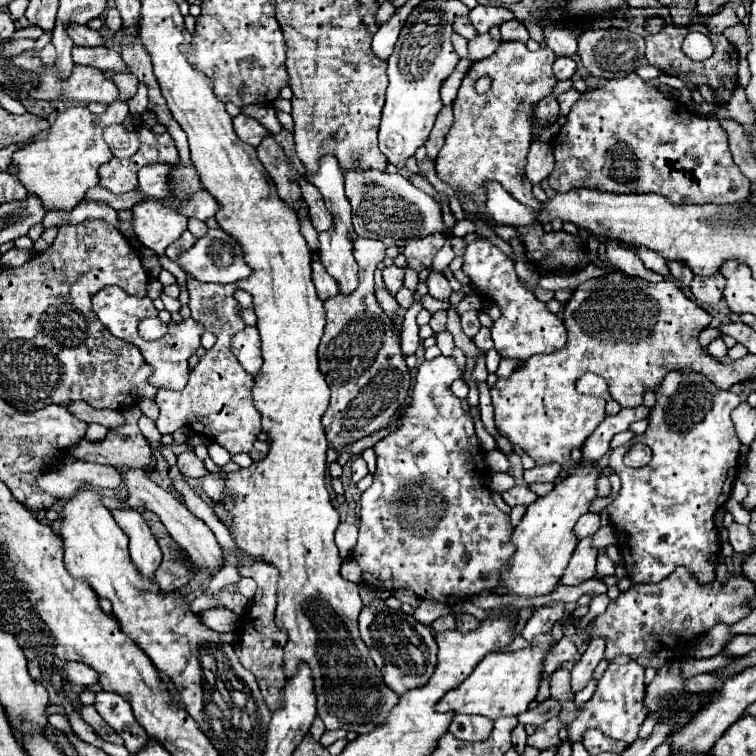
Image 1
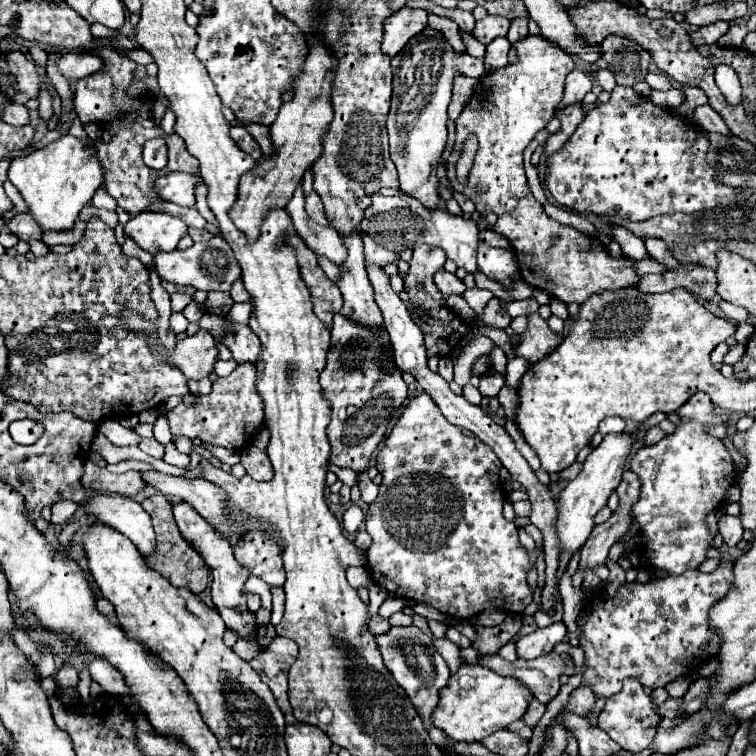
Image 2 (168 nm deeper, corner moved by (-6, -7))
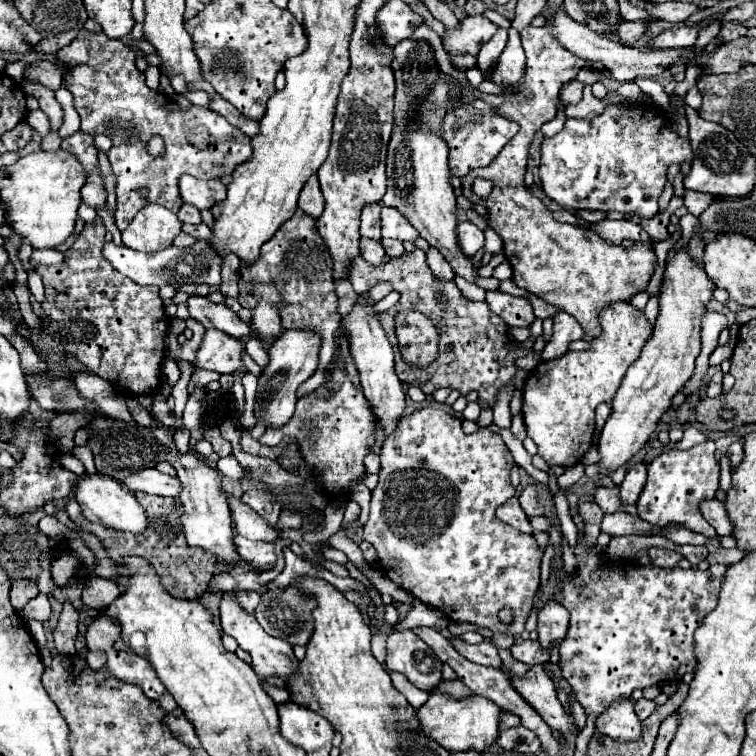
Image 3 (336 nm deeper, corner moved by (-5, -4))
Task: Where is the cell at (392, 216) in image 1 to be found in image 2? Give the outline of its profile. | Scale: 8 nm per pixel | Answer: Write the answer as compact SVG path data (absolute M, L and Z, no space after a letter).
M395 191L393 197L375 193L373 205L365 211L365 217L361 221L361 231L365 231L379 245L383 245L395 253L401 253L403 249L415 249L423 243L439 247L445 251L447 259L451 259L457 267L463 267L469 273L477 271L477 263L475 263L477 245L479 245L477 223L471 219L451 215L451 213L441 211L441 209L427 211L417 199L403 195L401 191Z

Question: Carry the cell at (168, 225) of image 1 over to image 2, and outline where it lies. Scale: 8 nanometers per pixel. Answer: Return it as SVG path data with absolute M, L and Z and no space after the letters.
M139 213L125 225L125 235L131 237L141 249L155 255L159 251L173 251L179 239L187 235L187 227L181 227L181 219L166 213Z

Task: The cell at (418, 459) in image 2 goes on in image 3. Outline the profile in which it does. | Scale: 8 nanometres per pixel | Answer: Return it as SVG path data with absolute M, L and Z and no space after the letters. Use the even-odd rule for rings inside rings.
M418 408L412 414L402 416L400 422L398 422L398 428L384 440L382 450L380 450L380 462L382 462L380 482L378 482L378 486L372 492L370 518L364 524L364 540L370 542L376 548L376 554L378 554L380 568L382 568L384 576L390 578L392 582L396 582L400 588L408 590L414 598L418 598L424 604L428 604L428 606L444 612L450 620L456 620L456 622L472 622L472 624L478 624L478 626L486 626L492 632L506 632L506 634L512 634L512 636L520 636L524 632L526 618L528 618L528 614L530 614L530 610L534 606L534 598L538 594L542 552L540 552L534 536L528 536L528 534L522 534L522 532L510 528L508 524L504 524L502 520L498 520L496 514L494 514L496 508L500 504L504 504L508 498L512 498L514 492L516 492L512 488L512 484L510 484L510 470L514 466L514 464L510 464L510 460L514 460L514 458L512 458L510 450L506 448L504 440L500 438L500 434L490 432L486 428L480 428L474 434L464 434L462 432L462 426L460 426L460 420L454 414L448 414L442 408ZM504 606L508 606L512 610L512 614L514 614L512 624L502 624L496 618L498 612Z

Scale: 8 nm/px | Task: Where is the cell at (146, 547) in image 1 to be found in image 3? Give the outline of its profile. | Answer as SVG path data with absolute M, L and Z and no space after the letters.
M100 474L82 478L76 488L76 502L80 504L84 518L94 524L104 524L106 528L128 530L134 534L142 534L148 526L148 516L144 506L134 498L132 492L126 492L114 478L100 476Z

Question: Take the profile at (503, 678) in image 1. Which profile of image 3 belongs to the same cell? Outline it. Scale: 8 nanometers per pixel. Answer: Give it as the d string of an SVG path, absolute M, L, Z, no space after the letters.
M430 694L428 702L418 712L422 730L430 734L446 750L452 750L452 752L462 752L462 750L482 752L484 748L488 748L498 738L500 716L502 716L502 708L478 694L460 698L460 700L448 694Z

